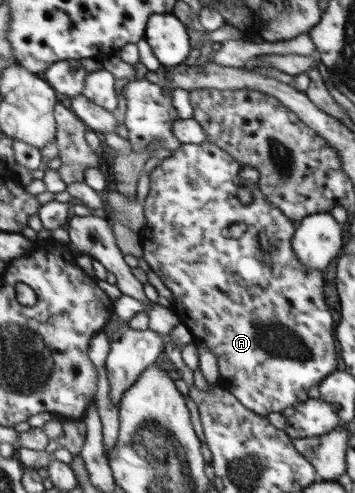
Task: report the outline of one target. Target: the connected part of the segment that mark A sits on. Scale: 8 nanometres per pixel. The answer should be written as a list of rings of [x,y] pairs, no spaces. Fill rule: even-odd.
[[[205,140],[202,144],[183,144],[171,153],[171,156],[163,158],[151,170],[149,176],[149,189],[146,200],[143,202],[143,217],[145,227],[138,230],[143,260],[149,265],[155,276],[170,290],[174,302],[170,310],[179,316],[179,320],[190,330],[194,340],[198,340],[213,356],[218,366],[216,384],[230,391],[232,395],[244,407],[254,411],[255,414],[264,417],[269,412],[283,412],[283,408],[293,406],[307,397],[307,388],[321,384],[324,378],[337,368],[337,350],[333,340],[333,320],[323,300],[323,276],[317,269],[308,269],[298,261],[293,249],[293,224],[287,217],[267,200],[265,195],[258,189],[257,184],[242,185],[239,183],[238,173],[240,166],[234,162],[231,156]],[[237,188],[247,188],[251,192],[250,204],[243,205],[236,197]]]

